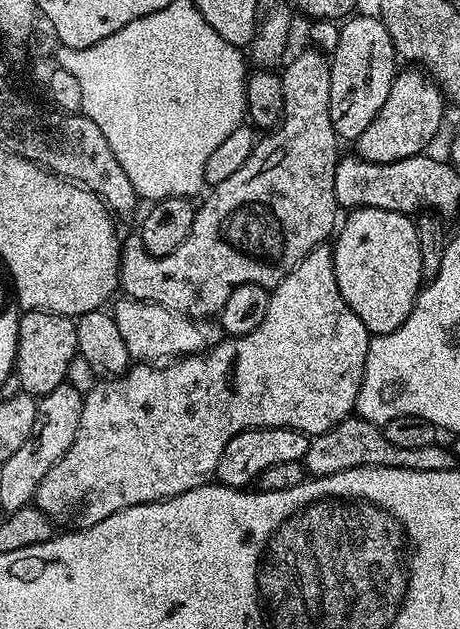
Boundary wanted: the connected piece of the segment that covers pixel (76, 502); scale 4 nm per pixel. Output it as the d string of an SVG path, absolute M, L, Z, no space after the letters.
M328 244L315 247L280 283L273 286L267 303L267 316L263 318L263 323L259 323L259 327L255 327L255 331L242 337L226 336L221 339L225 341L219 342L213 350L210 348L204 356L190 355L173 359L160 367L154 367L149 363L133 363L123 375L98 380L92 391L84 394L83 415L79 419L79 431L75 435L75 443L71 443L67 455L63 455L63 459L59 459L59 463L55 463L55 467L51 467L51 471L47 471L47 475L43 475L39 483L35 498L37 508L43 510L52 519L54 526L64 527L69 531L89 529L95 523L115 515L120 509L147 505L151 501L166 501L169 497L178 497L187 491L198 489L200 485L210 484L214 480L217 464L223 455L223 447L227 447L227 443L231 443L231 439L235 439L235 435L243 431L274 429L275 427L294 429L306 435L331 431L331 427L335 427L344 417L354 412L367 363L370 336L370 331L363 323L363 319L359 319L359 315L355 315L355 311L347 307L343 295L339 295L339 283L335 281L332 248Z

